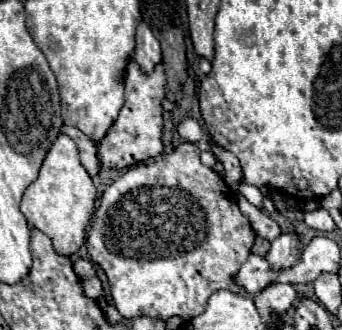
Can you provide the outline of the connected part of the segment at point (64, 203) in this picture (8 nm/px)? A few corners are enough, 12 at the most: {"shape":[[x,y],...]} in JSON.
{"shape":[[58,135],[20,211],[70,257],[96,189],[76,143]]}

